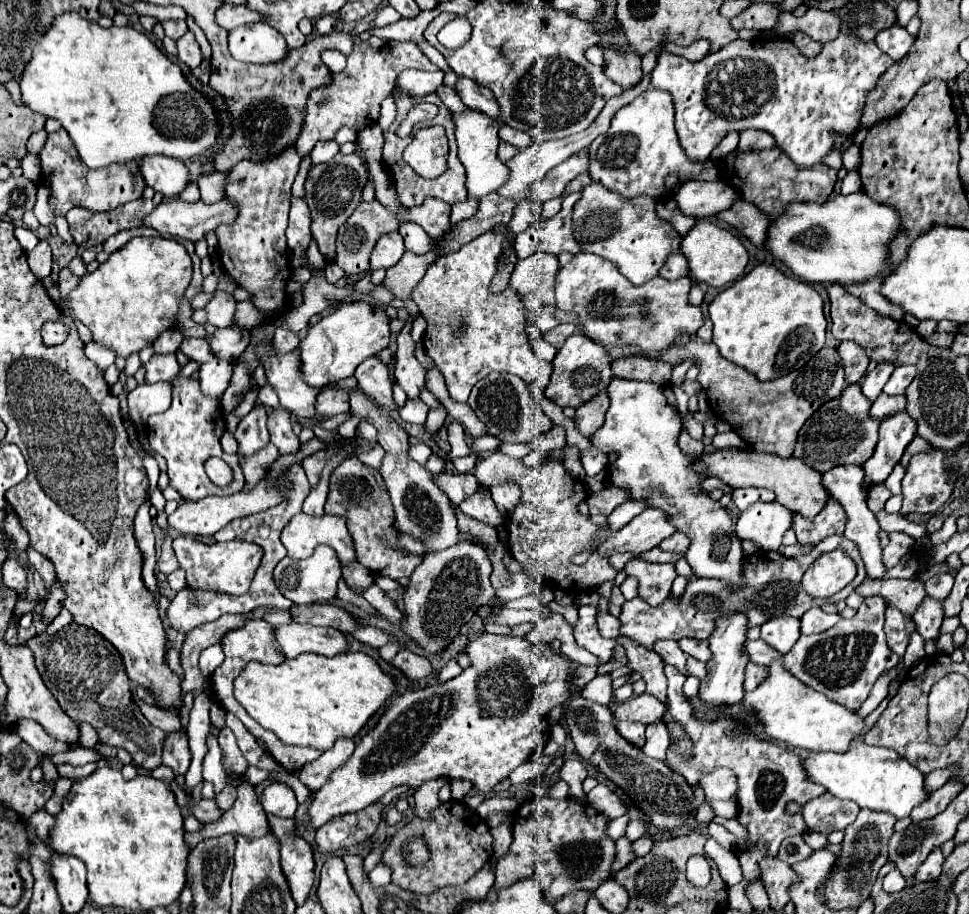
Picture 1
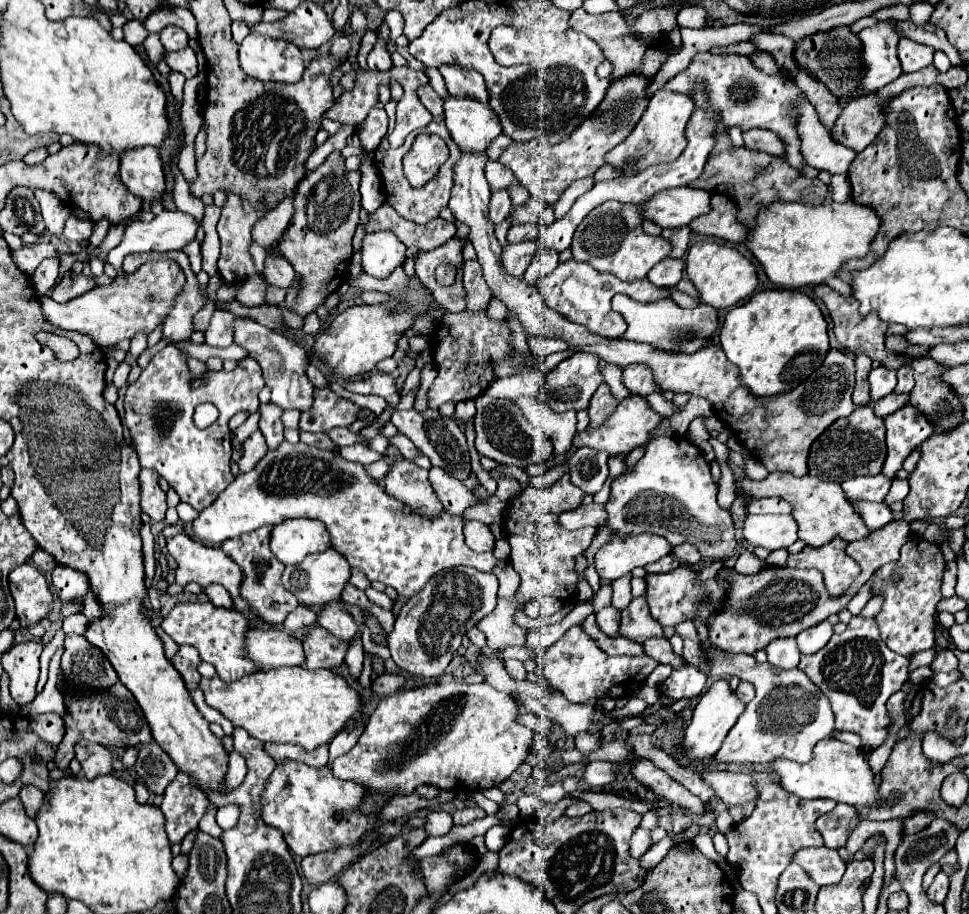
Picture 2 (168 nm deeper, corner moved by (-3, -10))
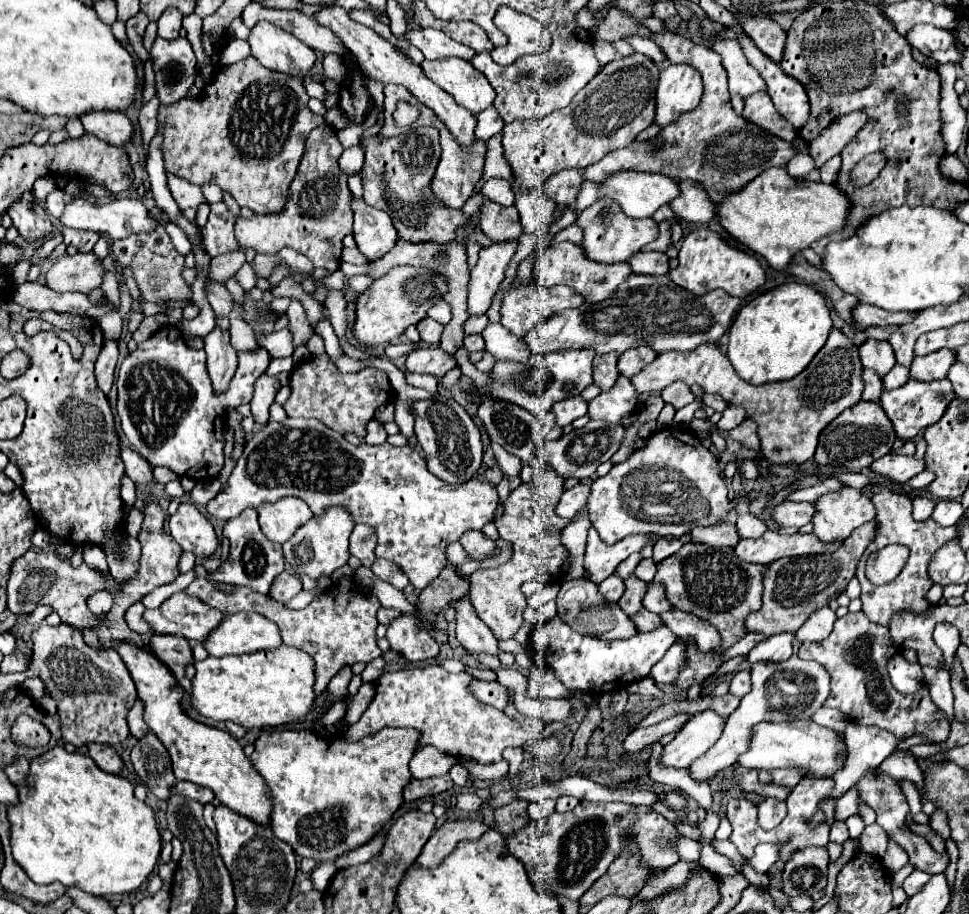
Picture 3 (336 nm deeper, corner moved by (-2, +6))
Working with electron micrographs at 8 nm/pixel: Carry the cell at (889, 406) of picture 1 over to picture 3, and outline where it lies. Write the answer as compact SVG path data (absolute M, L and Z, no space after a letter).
M896 364L886 376L882 376L882 384L884 384L884 390L894 390L894 388L900 388L904 386L906 382L910 380L910 370Z

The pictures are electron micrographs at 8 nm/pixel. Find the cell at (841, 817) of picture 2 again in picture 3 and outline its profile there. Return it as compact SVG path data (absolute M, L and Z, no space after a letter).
M834 820L834 822L832 822L830 840L832 840L832 842L840 842L840 844L842 844L844 840L848 840L848 828L846 828L844 822L840 822L840 820Z

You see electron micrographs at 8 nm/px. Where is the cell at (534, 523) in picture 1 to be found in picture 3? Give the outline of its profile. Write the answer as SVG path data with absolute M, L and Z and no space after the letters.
M550 466L544 472L534 474L532 482L520 484L516 490L512 490L504 502L504 516L496 520L496 528L502 540L514 544L514 554L506 564L490 570L476 570L470 576L470 602L474 606L474 612L482 622L488 624L498 640L512 638L522 624L522 614L527 608L526 598L521 591L522 584L528 580L554 582L562 574L562 564L568 558L568 550L562 544L560 536L562 530L572 522L556 514L556 504L562 492L564 478L558 476Z

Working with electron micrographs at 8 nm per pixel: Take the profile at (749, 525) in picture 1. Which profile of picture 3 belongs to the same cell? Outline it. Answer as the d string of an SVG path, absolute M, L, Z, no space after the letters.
M782 502L774 508L772 512L772 520L778 526L794 526L800 528L804 524L810 522L814 514L814 506L810 502Z

